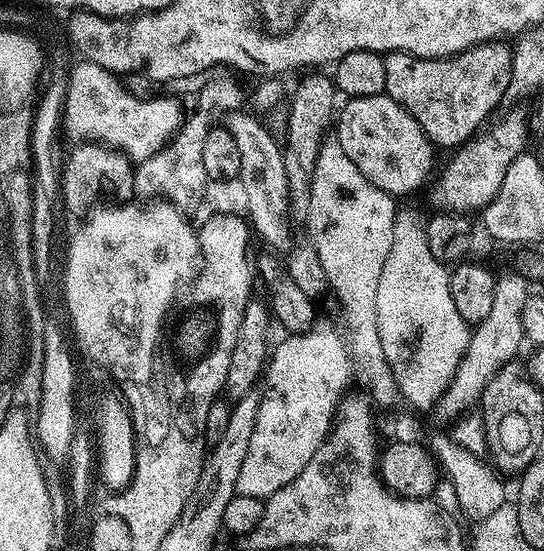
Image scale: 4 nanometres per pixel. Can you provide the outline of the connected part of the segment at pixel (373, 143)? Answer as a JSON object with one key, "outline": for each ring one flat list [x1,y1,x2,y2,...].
{"outline":[[390,96,350,99,345,109,340,109,335,120,336,143,359,166,359,170,379,190,388,192,394,198,413,192,429,176,433,166,435,146,423,134,419,122,399,106]]}

